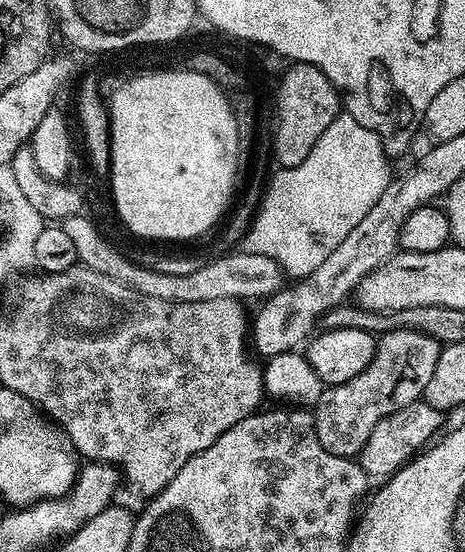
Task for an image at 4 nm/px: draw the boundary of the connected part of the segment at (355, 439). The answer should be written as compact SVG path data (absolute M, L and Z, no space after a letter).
M420 331L382 332L375 344L375 355L365 370L357 373L357 377L353 377L349 381L328 386L324 390L323 396L319 398L319 402L315 404L313 414L317 441L321 441L321 445L337 457L350 459L358 456L379 421L401 410L405 405L411 405L413 402L423 399L423 390L429 383L429 377L433 375L440 350L441 345L437 340L430 339Z

